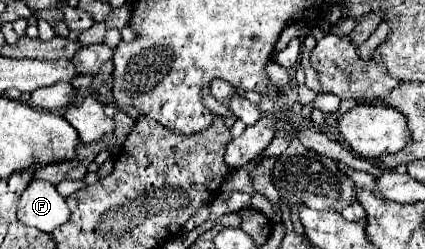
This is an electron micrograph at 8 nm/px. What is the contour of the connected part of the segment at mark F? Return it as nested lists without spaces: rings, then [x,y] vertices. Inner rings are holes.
[[[33,180],[21,194],[17,218],[37,230],[53,232],[69,220],[71,212],[57,188],[45,180]]]

